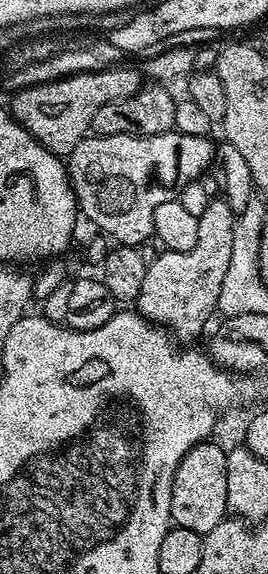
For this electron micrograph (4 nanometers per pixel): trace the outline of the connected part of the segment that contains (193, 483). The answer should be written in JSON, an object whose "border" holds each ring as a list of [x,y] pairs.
{"border":[[[214,440],[197,442],[184,456],[176,468],[172,484],[170,516],[173,525],[188,528],[192,532],[204,535],[212,532],[216,524],[227,517],[228,511],[228,468],[226,450],[218,447]]]}

